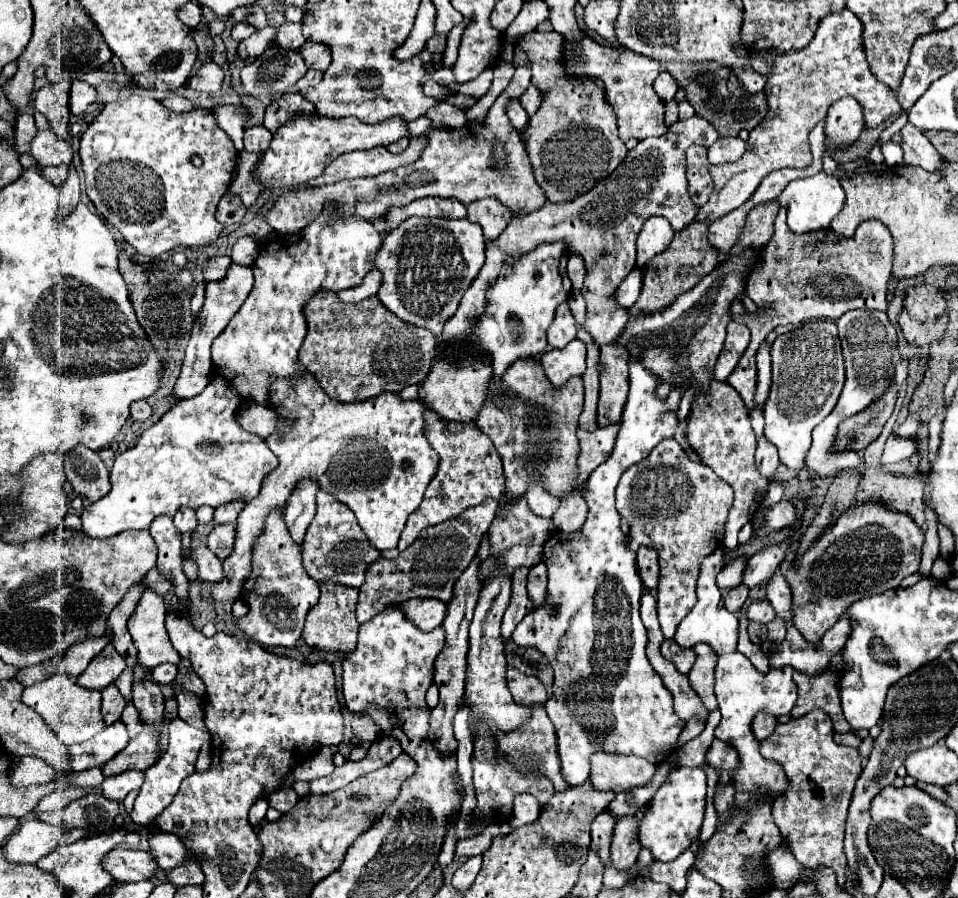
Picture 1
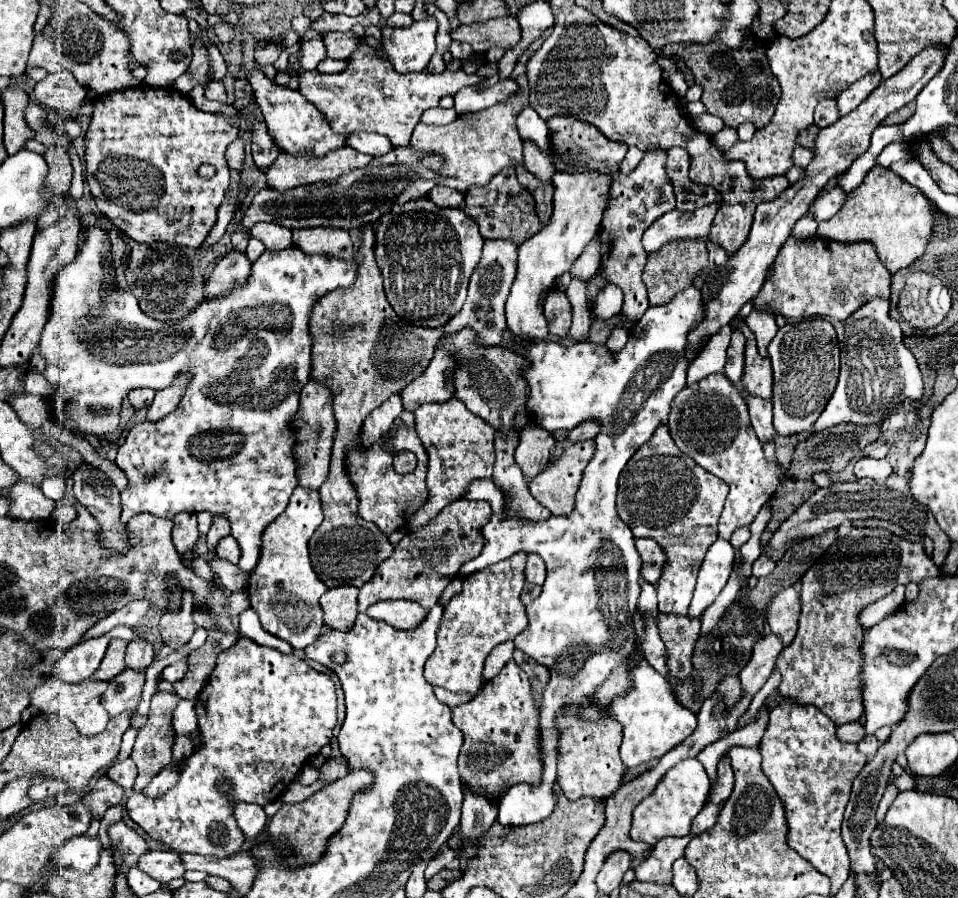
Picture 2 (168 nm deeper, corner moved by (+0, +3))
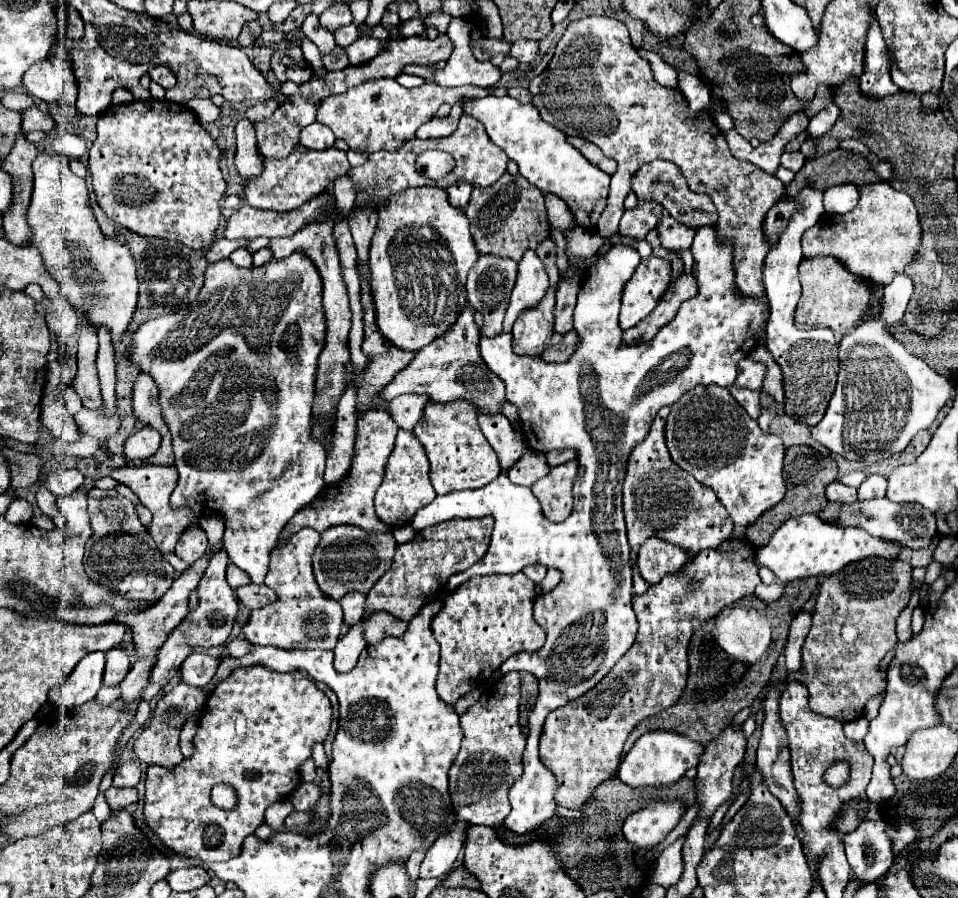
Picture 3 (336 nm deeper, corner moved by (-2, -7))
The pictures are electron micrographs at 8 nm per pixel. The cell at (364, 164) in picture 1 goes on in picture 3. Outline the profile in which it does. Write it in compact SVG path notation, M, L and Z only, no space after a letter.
M297 144L287 158L281 158L281 160L263 158L263 172L257 178L241 178L243 198L245 198L245 204L257 210L275 210L275 212L295 210L307 200L323 194L333 184L333 180L349 172L349 168L351 166L343 150L337 150L337 148L309 150Z

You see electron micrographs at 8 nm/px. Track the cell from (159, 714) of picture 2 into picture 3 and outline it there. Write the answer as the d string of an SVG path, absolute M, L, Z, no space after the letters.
M183 682L177 684L173 690L169 690L157 702L149 726L145 730L141 730L141 734L137 736L137 740L133 744L133 750L135 750L137 758L141 762L145 762L145 764L161 764L163 768L169 770L175 768L183 760L183 754L179 750L179 730L185 724L187 716L197 714L197 712L201 712L205 708L205 702L207 702L207 694L201 688L187 686Z

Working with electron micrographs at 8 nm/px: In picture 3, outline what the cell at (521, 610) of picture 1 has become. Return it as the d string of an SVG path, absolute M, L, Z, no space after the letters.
M551 568L549 572L547 572L547 576L545 576L545 580L537 586L537 594L547 594L547 592L551 592L557 584L559 584L559 580L561 580L561 574L559 574L559 570L555 570L555 568Z

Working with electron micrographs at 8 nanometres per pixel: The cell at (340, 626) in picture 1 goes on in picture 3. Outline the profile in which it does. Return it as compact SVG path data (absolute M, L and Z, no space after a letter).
M351 592L347 596L341 598L341 606L343 606L343 612L345 612L345 624L347 626L353 626L361 620L363 616L363 608L365 608L365 594L359 594L359 592Z

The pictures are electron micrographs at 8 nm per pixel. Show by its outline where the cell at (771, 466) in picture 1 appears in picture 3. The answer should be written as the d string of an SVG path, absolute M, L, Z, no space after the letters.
M731 384L729 386L729 392L731 392L731 396L747 410L747 414L751 416L751 418L759 418L759 414L761 414L761 402L759 402L759 392L753 392L753 390L747 390L747 388L739 388L739 386L735 386L735 384Z

